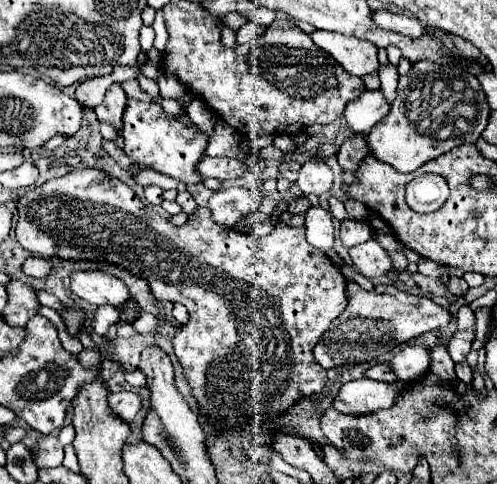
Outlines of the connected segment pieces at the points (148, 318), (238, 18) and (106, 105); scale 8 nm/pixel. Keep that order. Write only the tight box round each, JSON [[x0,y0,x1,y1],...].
[[133,313,159,333],[222,13,247,31],[95,83,127,127]]

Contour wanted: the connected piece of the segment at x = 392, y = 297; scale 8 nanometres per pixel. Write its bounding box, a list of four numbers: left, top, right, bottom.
[313,281,451,369]

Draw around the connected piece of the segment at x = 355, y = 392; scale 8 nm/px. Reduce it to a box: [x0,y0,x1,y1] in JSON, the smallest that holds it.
[333,377,405,415]

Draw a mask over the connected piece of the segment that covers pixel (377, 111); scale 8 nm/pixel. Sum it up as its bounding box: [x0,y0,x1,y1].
[345,91,389,135]

